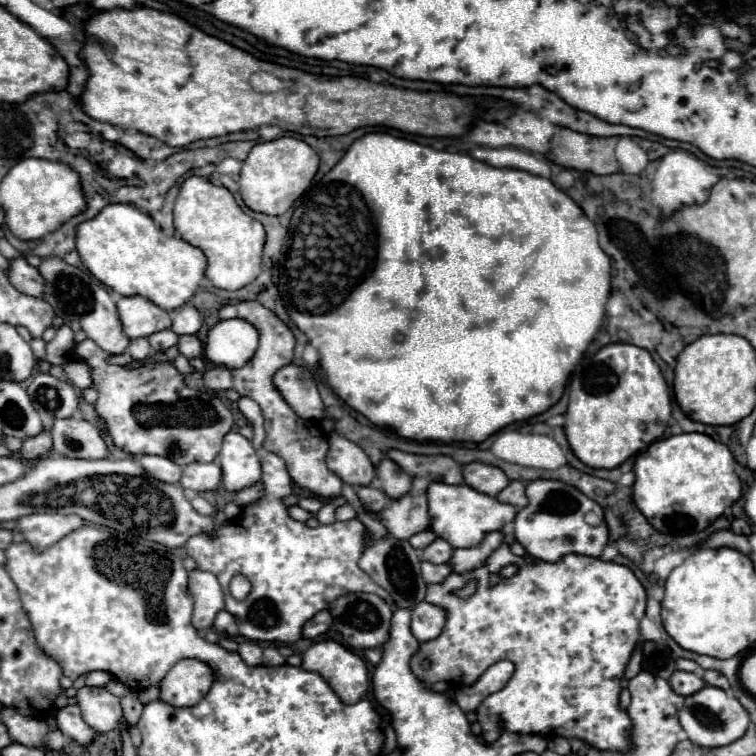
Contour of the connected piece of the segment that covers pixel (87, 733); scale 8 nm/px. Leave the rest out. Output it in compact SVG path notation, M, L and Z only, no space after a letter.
M75 704L65 706L57 712L57 726L65 736L81 746L89 746L95 738L95 730L81 718L81 710Z

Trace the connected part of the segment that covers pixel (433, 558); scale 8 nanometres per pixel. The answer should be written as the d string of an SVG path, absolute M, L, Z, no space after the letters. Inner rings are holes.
M437 538L431 542L425 550L421 550L421 558L431 562L431 564L449 564L449 558L453 556L453 546L449 546L445 540Z

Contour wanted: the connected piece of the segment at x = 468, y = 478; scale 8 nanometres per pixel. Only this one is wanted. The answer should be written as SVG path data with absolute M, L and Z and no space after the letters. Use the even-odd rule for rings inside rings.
M471 462L463 466L463 478L467 486L473 486L477 492L489 496L497 496L509 484L509 478L505 476L503 470L483 462Z

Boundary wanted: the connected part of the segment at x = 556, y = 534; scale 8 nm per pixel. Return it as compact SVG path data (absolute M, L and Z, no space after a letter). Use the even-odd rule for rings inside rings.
M543 478L527 484L527 498L529 504L515 516L515 538L527 554L543 562L557 562L565 554L585 554L593 558L601 556L607 544L607 526L603 522L603 510L595 500L565 482ZM589 512L597 516L597 524L591 524L585 518Z

